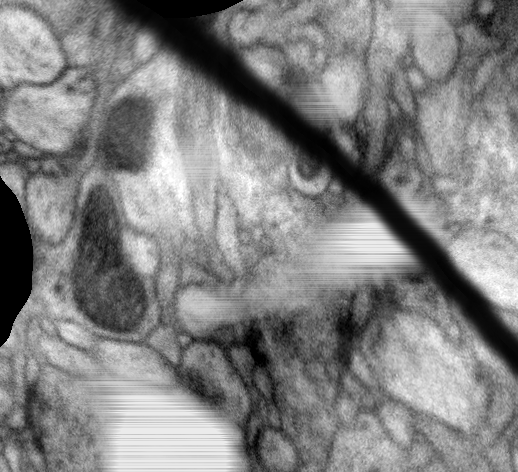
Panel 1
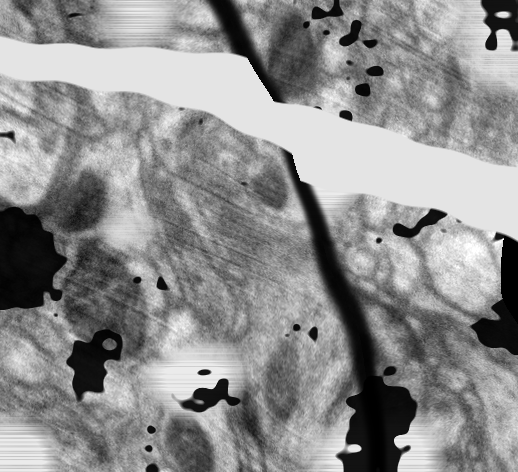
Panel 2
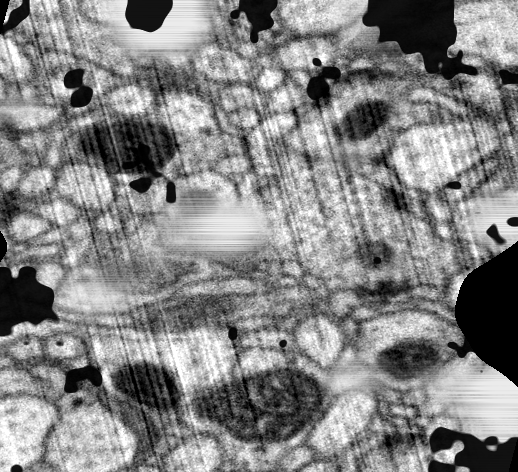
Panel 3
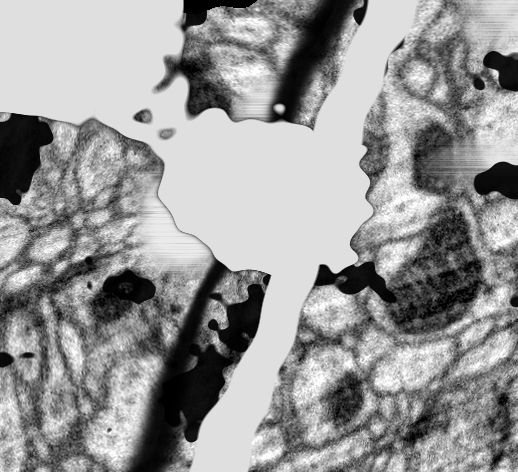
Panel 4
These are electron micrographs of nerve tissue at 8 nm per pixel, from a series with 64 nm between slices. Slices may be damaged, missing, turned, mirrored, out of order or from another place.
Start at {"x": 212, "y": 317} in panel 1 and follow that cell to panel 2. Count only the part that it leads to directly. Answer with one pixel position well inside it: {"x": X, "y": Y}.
{"x": 181, "y": 344}

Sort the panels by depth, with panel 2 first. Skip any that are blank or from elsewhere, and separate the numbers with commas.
2, 3, 4, 1

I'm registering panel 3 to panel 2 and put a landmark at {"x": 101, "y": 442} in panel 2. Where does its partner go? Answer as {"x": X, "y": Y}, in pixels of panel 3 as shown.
{"x": 392, "y": 438}

